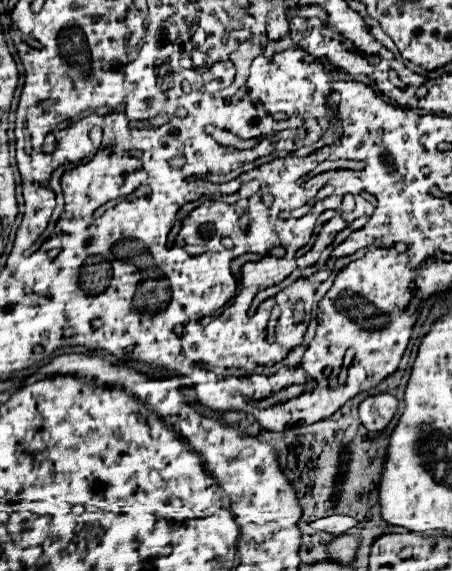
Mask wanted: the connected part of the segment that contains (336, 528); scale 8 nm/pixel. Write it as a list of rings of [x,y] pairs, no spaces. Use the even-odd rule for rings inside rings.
[[[333,514],[333,516],[325,516],[325,518],[315,520],[311,526],[313,526],[315,530],[325,530],[325,532],[337,536],[337,534],[343,534],[343,532],[351,530],[355,524],[357,524],[357,518],[353,518],[353,516]]]

